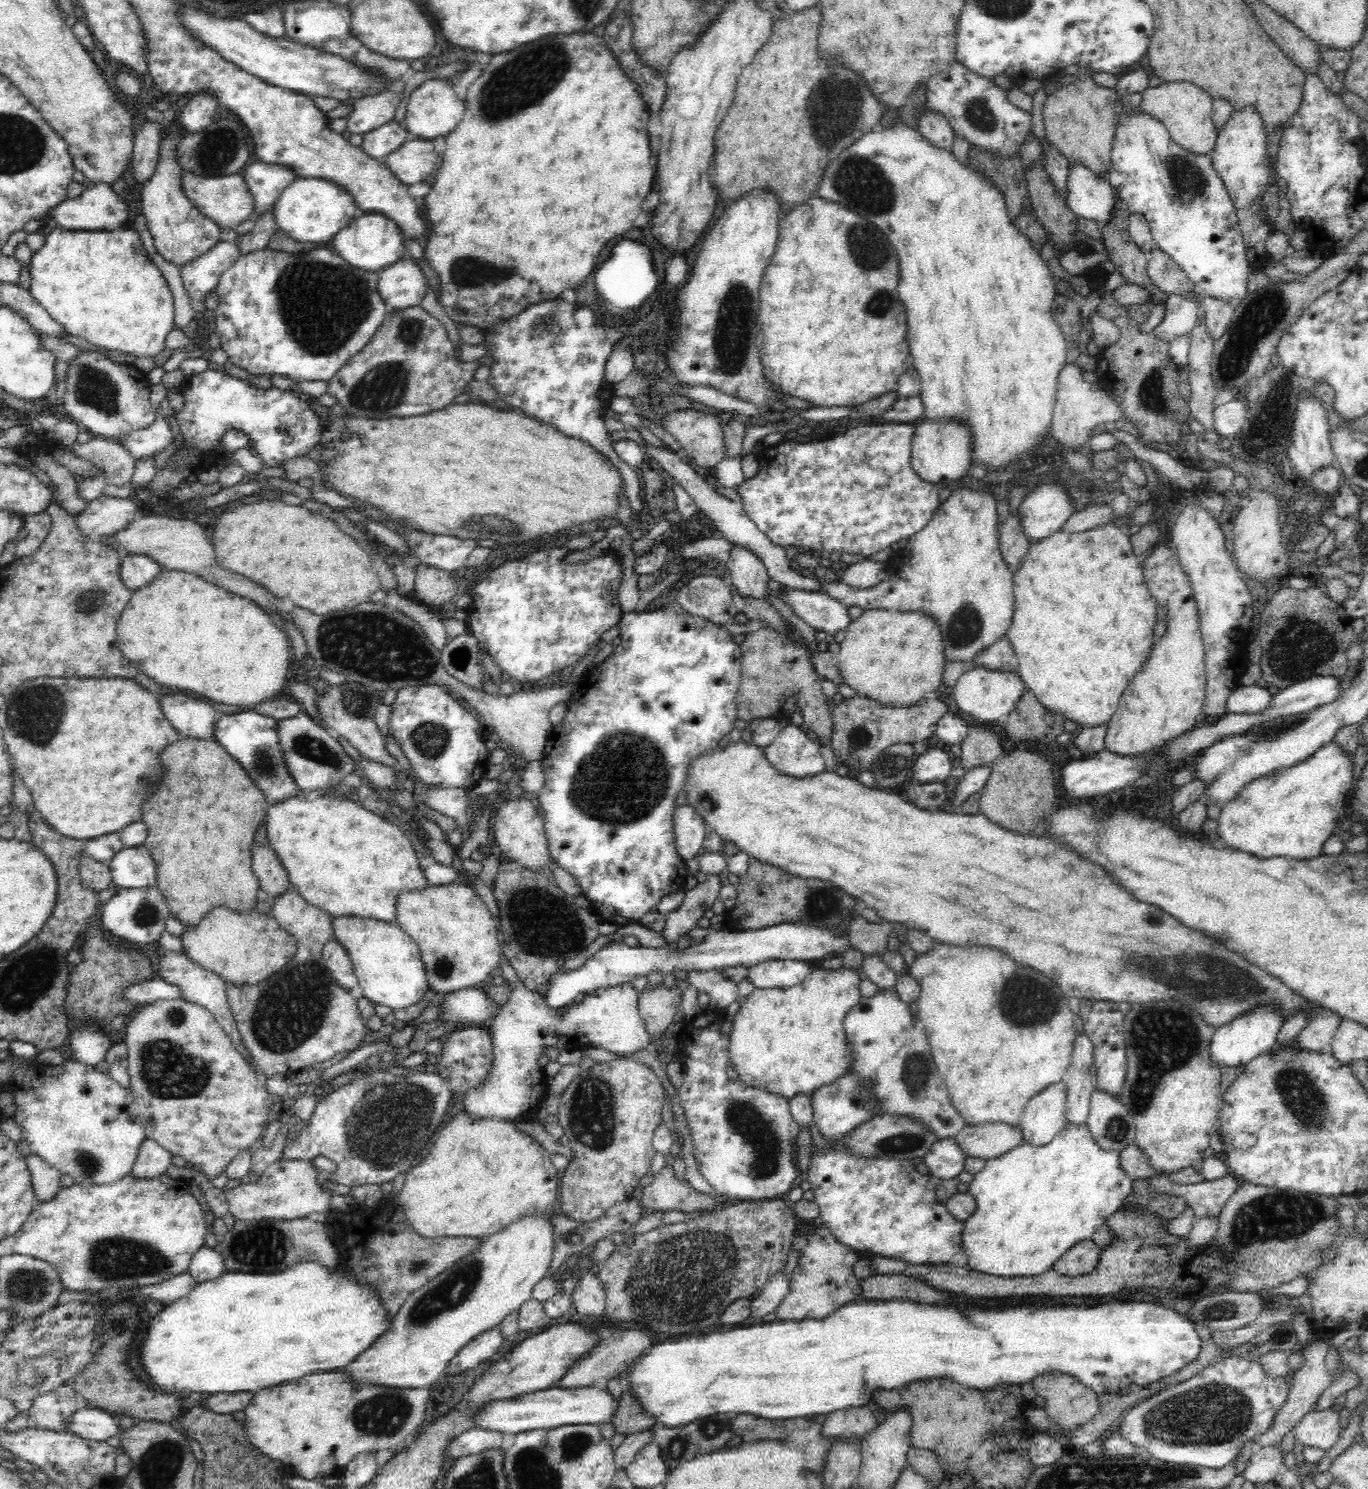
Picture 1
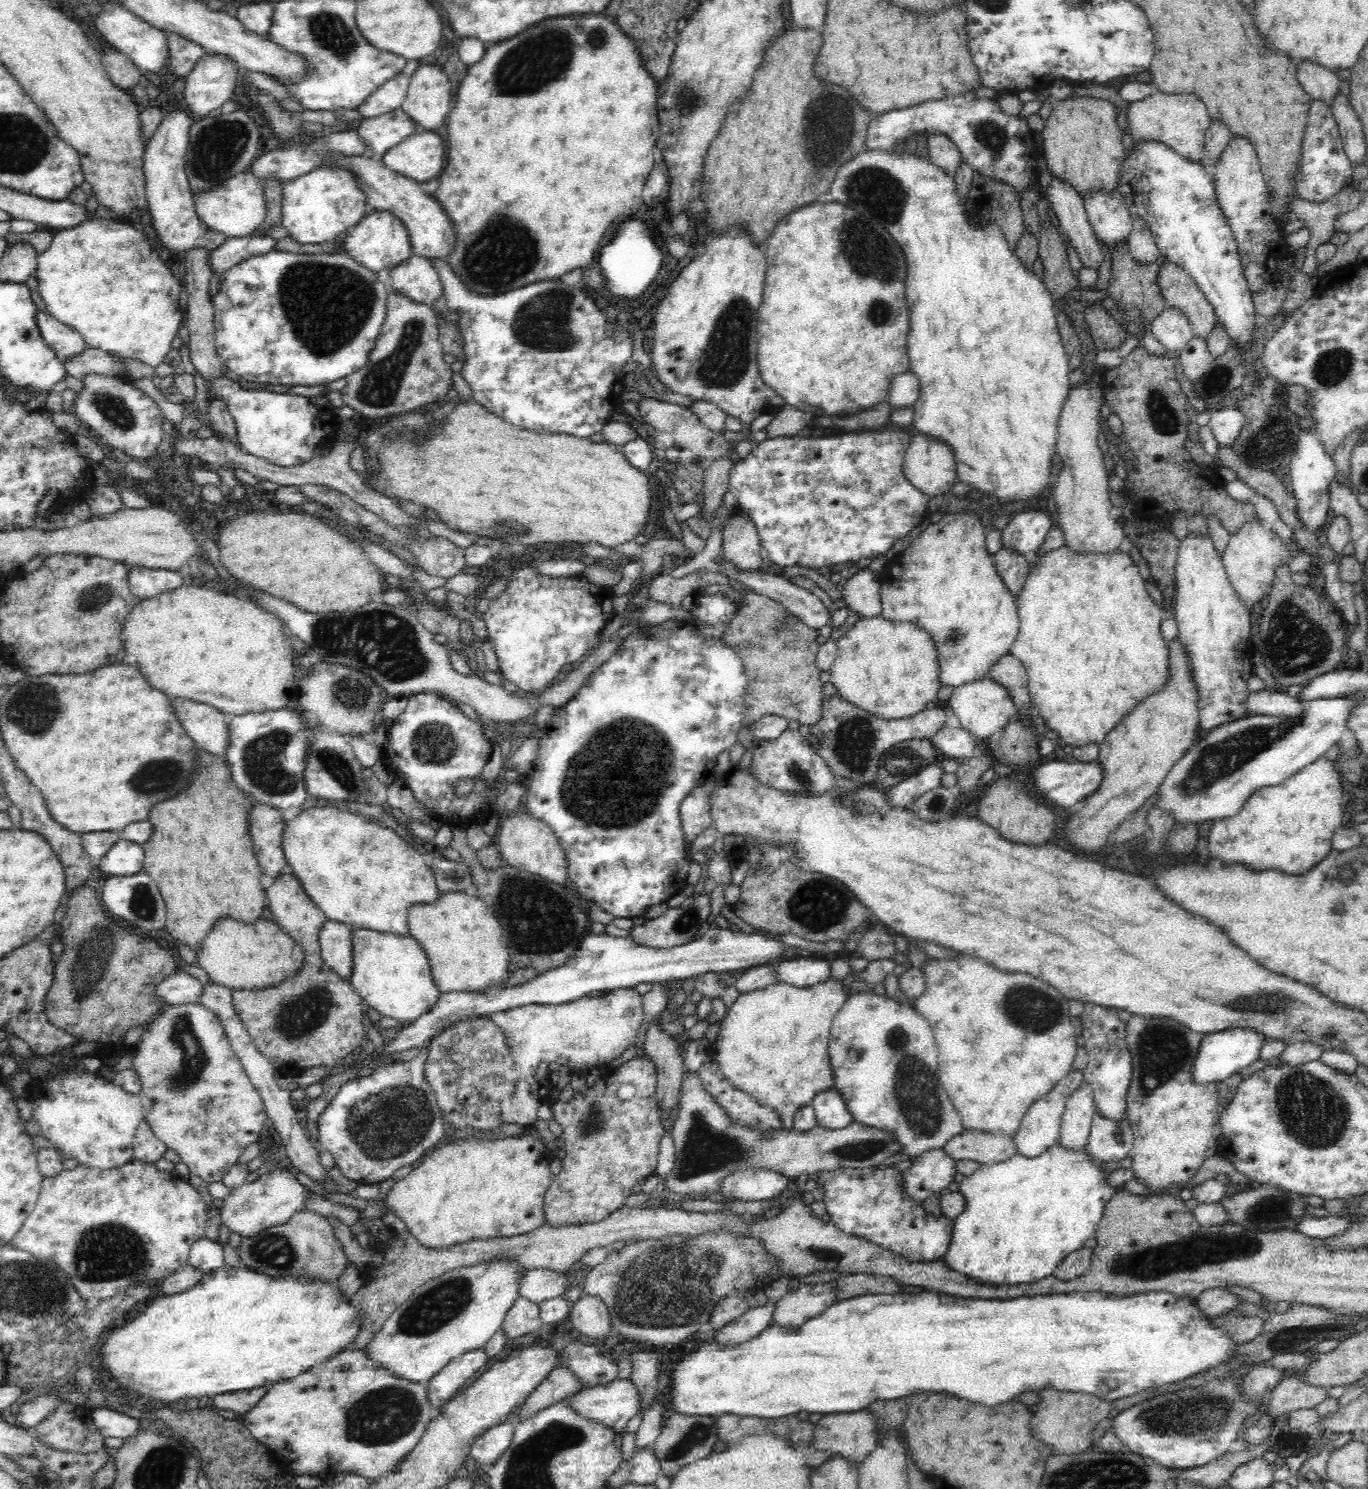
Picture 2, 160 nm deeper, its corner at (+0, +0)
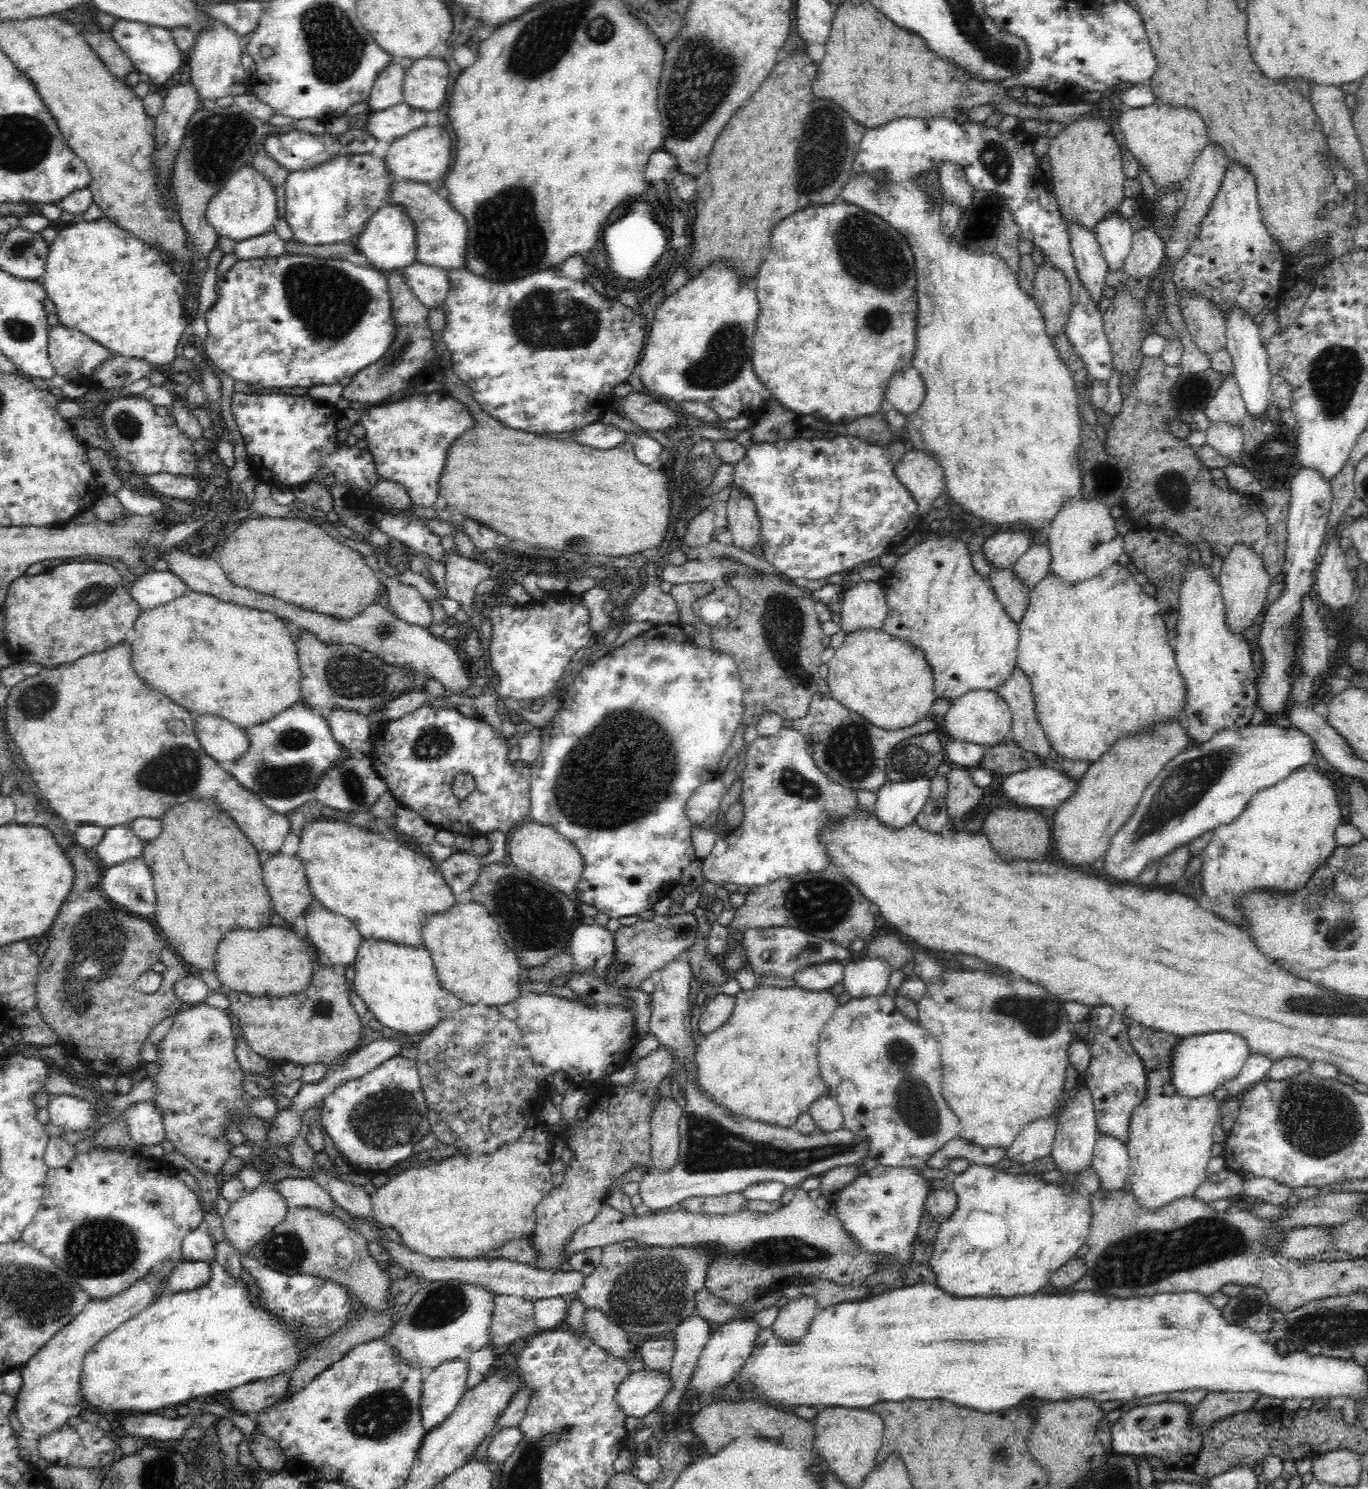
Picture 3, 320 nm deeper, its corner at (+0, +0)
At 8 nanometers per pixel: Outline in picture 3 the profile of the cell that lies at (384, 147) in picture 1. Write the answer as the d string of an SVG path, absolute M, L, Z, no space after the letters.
M406 102L392 106L387 110L377 111L368 116L365 129L376 141L394 143L406 137L412 130L426 125L426 111L412 108Z

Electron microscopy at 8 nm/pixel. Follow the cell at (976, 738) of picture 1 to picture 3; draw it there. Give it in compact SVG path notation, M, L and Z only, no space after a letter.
M960 766L953 768L945 774L948 781L945 796L948 822L950 825L959 824L960 818L972 810L982 798L983 789L976 786L970 770Z

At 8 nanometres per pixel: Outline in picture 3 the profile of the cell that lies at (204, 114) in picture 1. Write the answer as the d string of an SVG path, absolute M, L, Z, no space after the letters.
M216 23L210 30L204 30L196 38L195 44L188 53L191 82L198 90L200 103L222 96L238 96L247 93L247 74L244 71L240 54L243 52L240 36L224 23Z

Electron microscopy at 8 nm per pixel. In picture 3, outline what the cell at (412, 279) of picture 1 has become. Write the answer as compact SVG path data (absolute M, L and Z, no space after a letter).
M414 262L403 269L403 274L411 291L424 306L429 310L442 306L450 290L447 270Z

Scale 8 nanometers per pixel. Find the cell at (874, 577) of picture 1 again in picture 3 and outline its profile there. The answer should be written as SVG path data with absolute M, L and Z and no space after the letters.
M860 582L844 594L841 603L841 632L883 630L888 616L887 599L875 582Z

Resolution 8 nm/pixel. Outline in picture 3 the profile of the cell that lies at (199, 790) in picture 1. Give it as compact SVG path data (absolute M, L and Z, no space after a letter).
M215 799L190 800L190 802L186 802L186 804L180 804L180 806L174 806L172 810L168 810L168 812L160 818L164 830L162 830L156 838L147 841L142 853L143 859L150 867L151 876L153 877L153 886L155 887L156 908L153 913L152 922L157 926L160 934L164 937L164 940L167 941L167 944L175 951L175 954L182 956L194 973L198 970L215 973L216 942L220 942L220 938L224 938L224 934L226 934L228 930L236 930L236 926L244 926L244 928L248 928L248 930L262 930L264 926L269 927L272 925L270 924L270 916L274 913L272 906L270 906L271 896L262 878L262 863L258 857L259 852L256 852L256 848L252 846L251 842L248 842L249 838L238 830L239 827L236 826L235 822L231 819L231 815L224 814L218 806L214 806L214 802Z

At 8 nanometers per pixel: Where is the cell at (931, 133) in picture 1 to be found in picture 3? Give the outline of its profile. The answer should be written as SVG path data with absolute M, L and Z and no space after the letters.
M944 161L938 173L946 203L956 206L964 214L972 206L975 190L967 181L962 167Z

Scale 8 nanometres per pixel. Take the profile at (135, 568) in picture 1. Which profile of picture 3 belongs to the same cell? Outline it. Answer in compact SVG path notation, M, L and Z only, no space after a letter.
M149 570L136 580L130 593L142 612L154 610L157 606L164 606L187 592L184 582L171 571Z

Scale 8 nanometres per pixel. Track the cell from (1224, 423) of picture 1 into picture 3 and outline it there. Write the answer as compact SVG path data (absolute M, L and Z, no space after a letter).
M1226 423L1209 426L1205 444L1211 446L1224 458L1226 464L1237 464L1242 456L1242 431L1238 427Z

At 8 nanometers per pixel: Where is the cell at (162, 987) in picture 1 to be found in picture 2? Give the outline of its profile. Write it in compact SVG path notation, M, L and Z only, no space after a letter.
M179 969L166 977L156 989L157 996L168 1005L189 1005L199 1003L203 993L203 985L189 973Z

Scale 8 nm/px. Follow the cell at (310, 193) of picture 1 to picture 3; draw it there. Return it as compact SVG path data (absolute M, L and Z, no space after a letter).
M372 152L332 156L312 168L289 173L285 180L285 220L293 231L293 240L312 246L355 244L369 218L387 204L392 180L385 165L385 158L375 157Z

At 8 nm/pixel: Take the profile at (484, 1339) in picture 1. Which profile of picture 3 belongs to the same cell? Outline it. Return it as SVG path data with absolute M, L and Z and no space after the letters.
M458 1359L447 1361L435 1369L425 1373L420 1394L420 1418L424 1425L424 1432L431 1431L437 1427L456 1408L466 1390L466 1376L468 1376L468 1365Z

